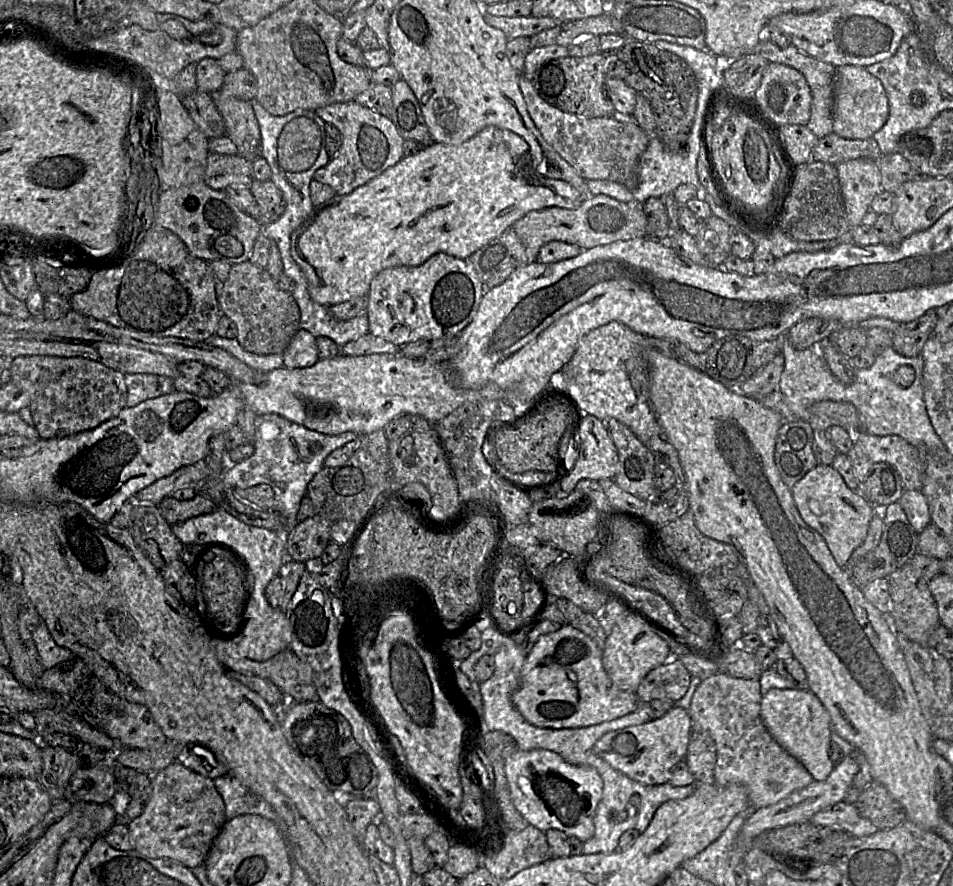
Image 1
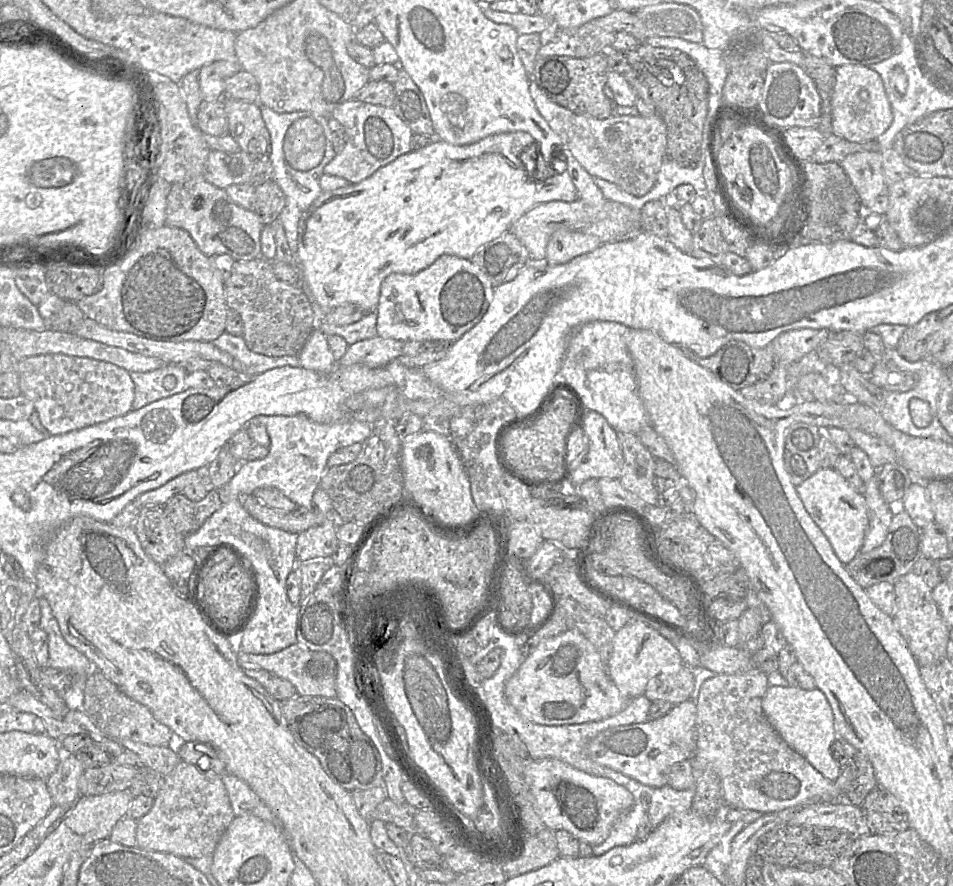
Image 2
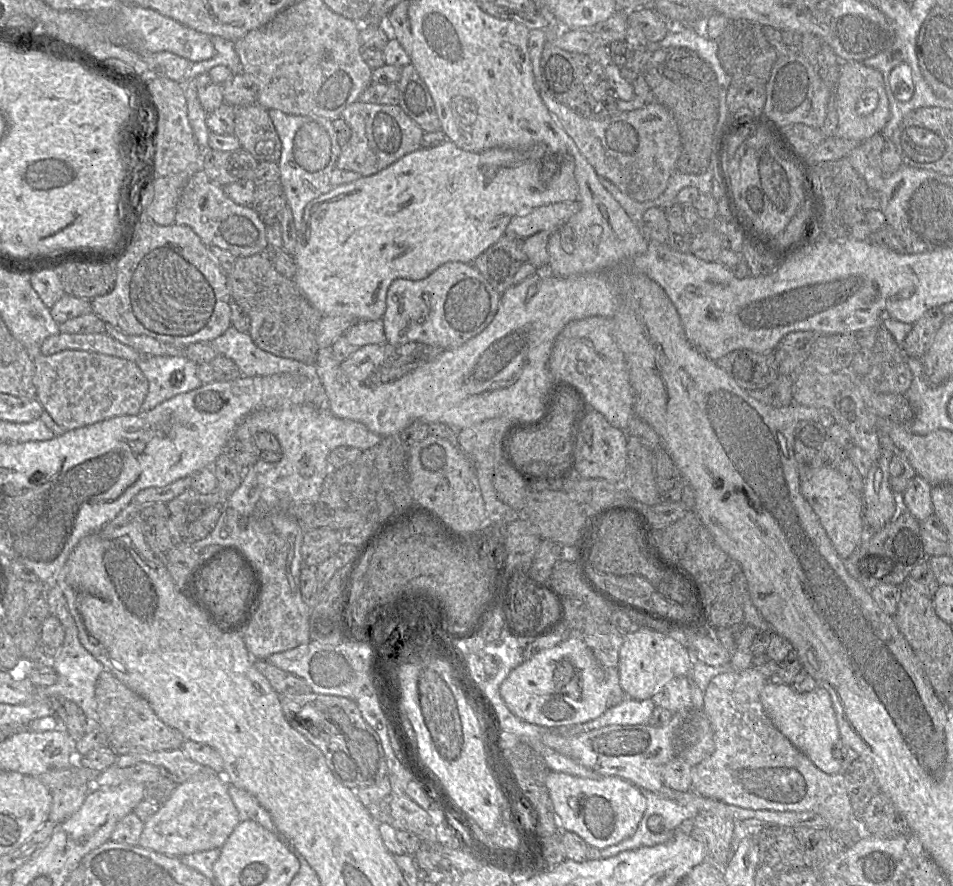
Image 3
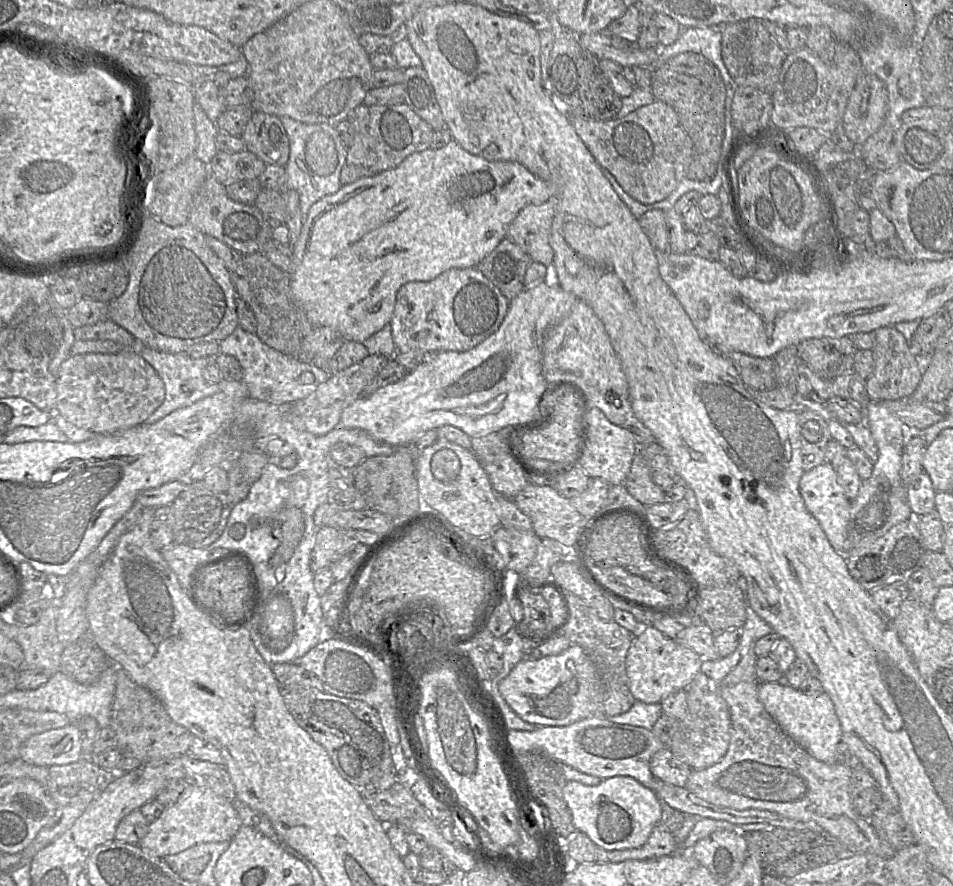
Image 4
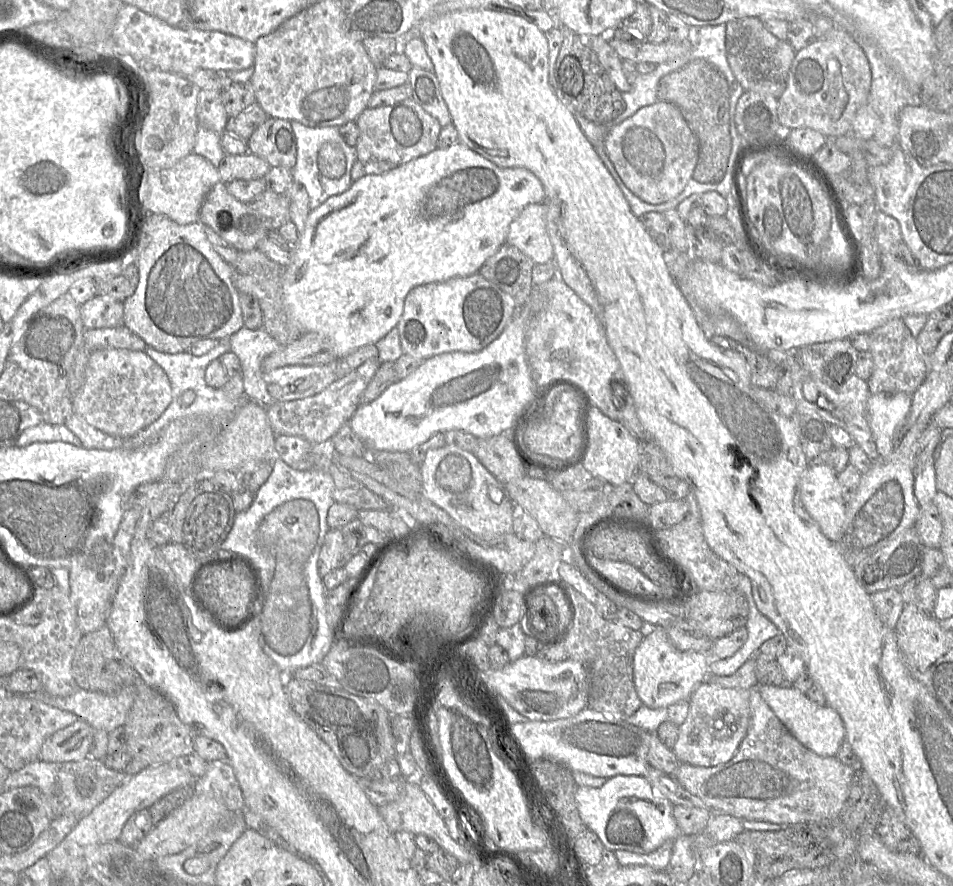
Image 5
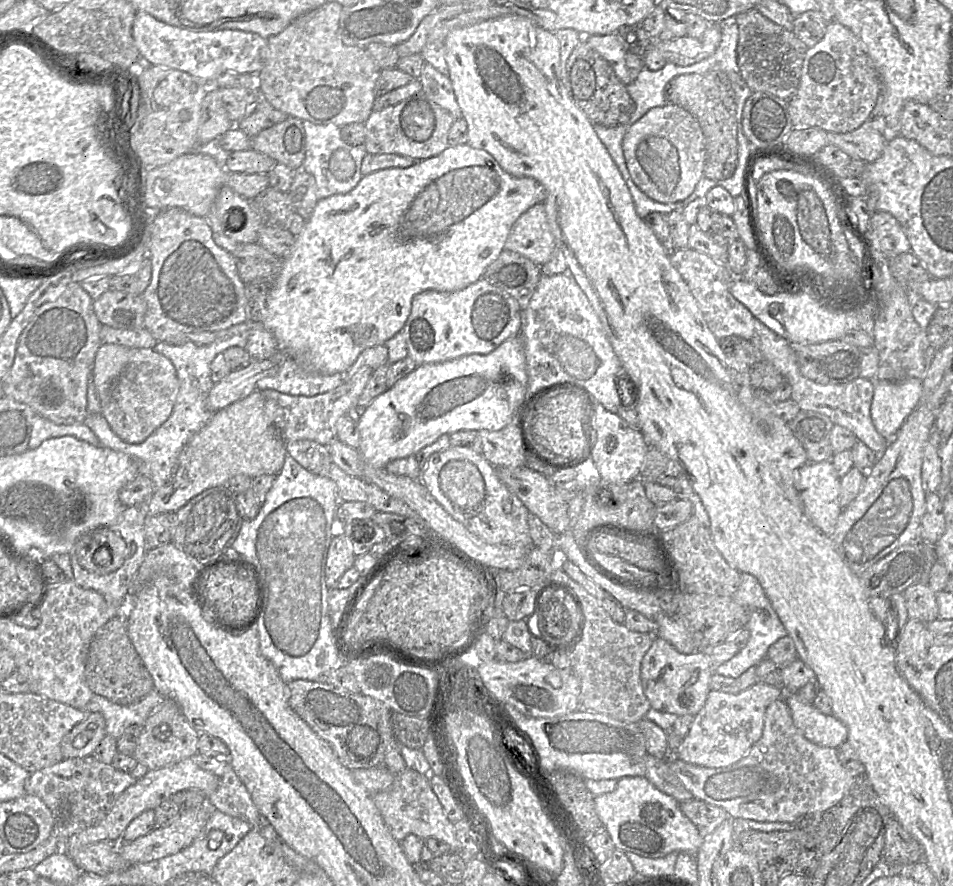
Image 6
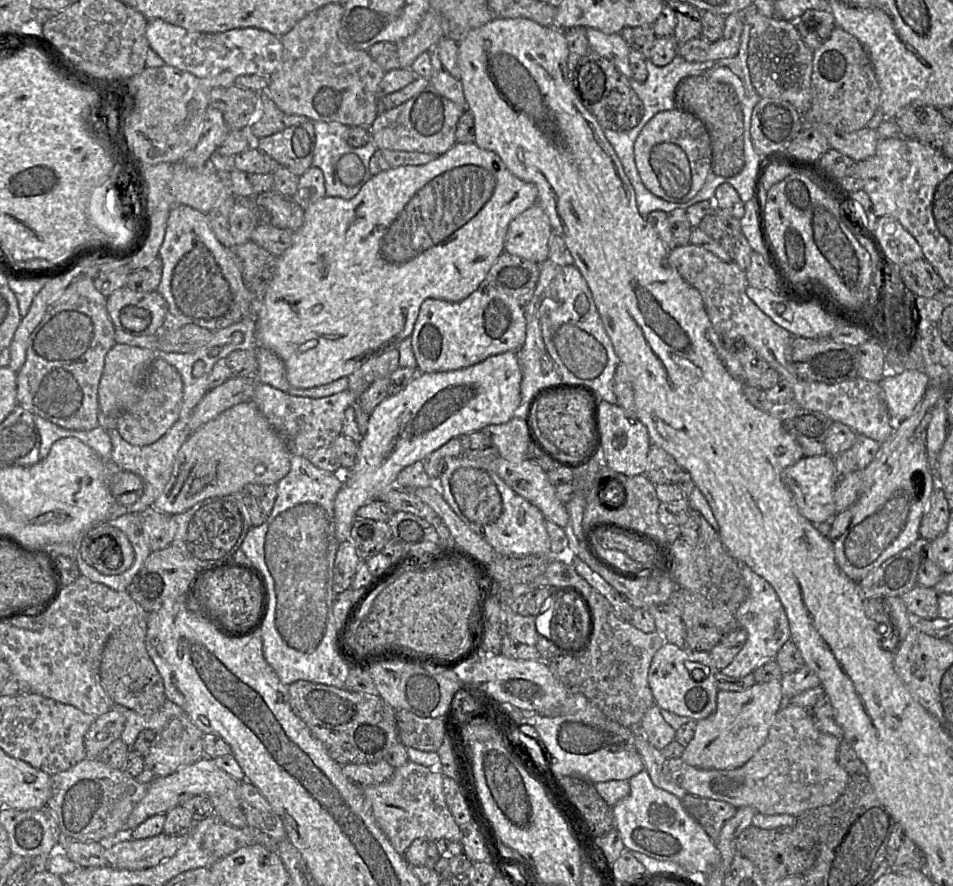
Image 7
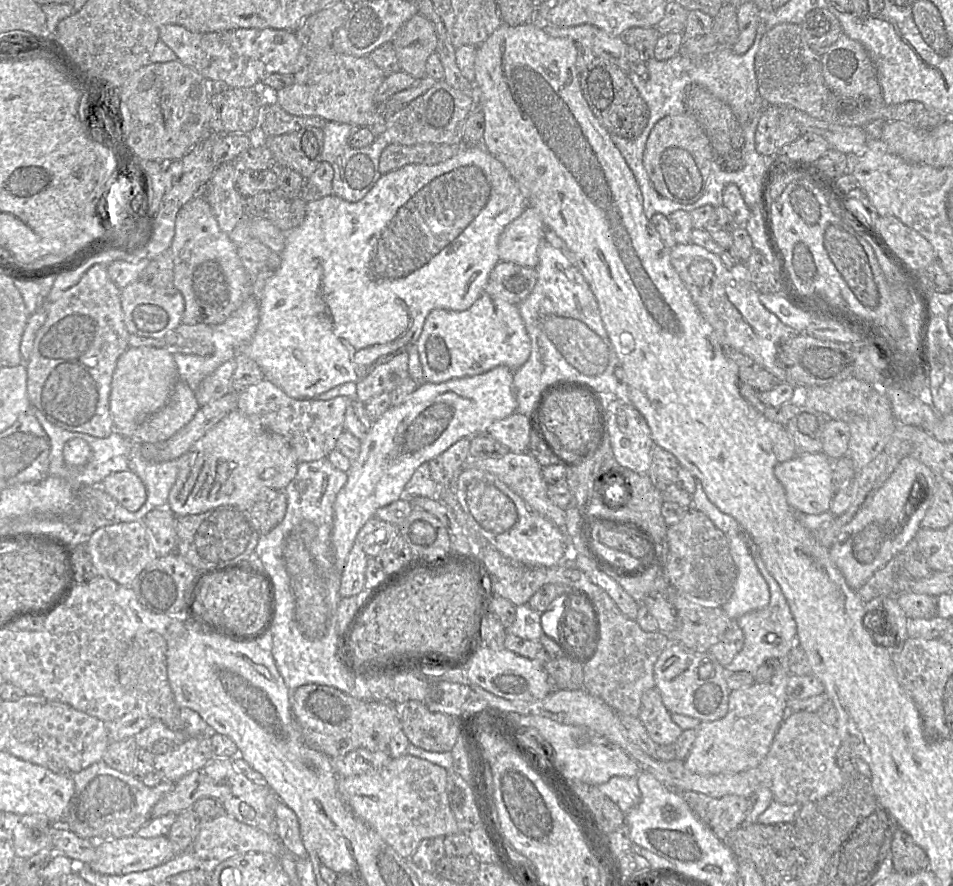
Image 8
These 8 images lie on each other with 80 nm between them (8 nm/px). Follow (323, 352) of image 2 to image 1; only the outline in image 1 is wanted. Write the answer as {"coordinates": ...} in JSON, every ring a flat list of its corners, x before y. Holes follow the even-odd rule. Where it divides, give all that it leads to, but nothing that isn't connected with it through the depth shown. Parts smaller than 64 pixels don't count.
{"coordinates":[[299,329,282,354,286,368,311,367,320,360,316,337,310,332]]}

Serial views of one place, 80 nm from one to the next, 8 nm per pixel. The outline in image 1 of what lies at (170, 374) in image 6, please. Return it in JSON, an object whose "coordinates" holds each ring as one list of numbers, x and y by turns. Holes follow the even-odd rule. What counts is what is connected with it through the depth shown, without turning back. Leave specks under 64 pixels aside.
{"coordinates":[[18,356,9,360,6,376,29,394,33,426,41,439,63,438,94,428,126,407,125,375,90,359]]}

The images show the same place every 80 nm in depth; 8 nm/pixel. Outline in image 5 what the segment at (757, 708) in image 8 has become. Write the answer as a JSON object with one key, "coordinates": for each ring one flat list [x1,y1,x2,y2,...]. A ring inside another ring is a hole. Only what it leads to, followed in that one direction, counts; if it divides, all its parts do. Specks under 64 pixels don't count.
{"coordinates":[[704,681,691,694,689,712,679,726,673,752,681,763,716,766,728,762,737,752,750,723,751,689,724,688]]}

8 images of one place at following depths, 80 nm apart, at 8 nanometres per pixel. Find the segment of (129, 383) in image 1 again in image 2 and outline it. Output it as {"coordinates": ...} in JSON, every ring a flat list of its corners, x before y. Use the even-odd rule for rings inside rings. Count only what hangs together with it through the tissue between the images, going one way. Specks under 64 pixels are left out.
{"coordinates":[[166,364,149,372,130,372,134,383,132,410,184,391,186,370,179,364]]}

